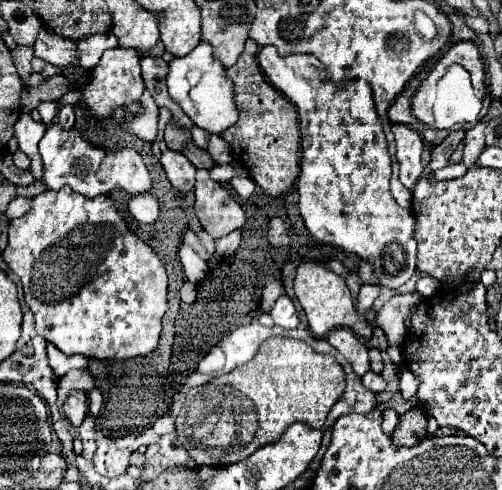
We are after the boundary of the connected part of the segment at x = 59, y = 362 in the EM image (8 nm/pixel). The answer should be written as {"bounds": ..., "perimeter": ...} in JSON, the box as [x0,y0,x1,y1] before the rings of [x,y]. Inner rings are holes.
{"bounds":[48,343,88,377],"perimeter":[[[48,343],[48,361],[58,377],[66,375],[70,369],[86,369],[88,365],[88,359],[84,359],[82,355],[64,355],[52,343]]]}

